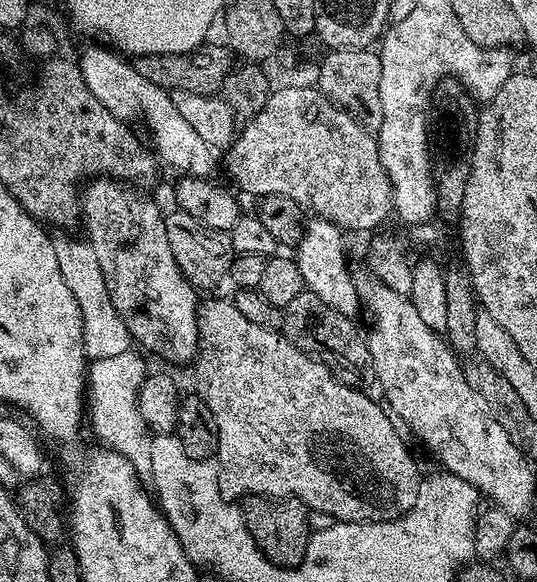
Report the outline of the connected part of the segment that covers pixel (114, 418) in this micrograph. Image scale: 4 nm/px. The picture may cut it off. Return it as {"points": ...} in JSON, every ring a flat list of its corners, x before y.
{"points":[[129,350,122,354,91,361,86,377,86,416,92,419,97,441,120,452,141,474,151,473,150,429,139,410,139,390,146,377,144,360]]}

